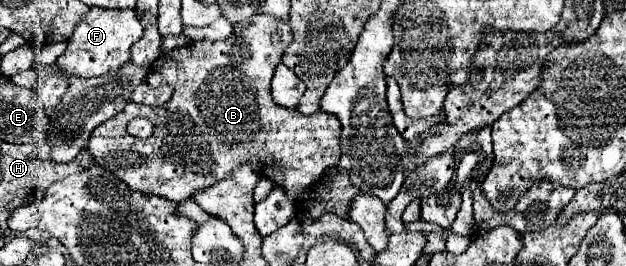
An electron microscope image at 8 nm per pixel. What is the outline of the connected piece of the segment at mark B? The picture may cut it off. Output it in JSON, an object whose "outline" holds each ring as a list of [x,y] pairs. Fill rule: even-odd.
{"outline":[[[253,16],[247,20],[247,24],[235,24],[233,34],[235,36],[223,42],[199,40],[187,48],[175,48],[167,54],[161,54],[153,62],[147,80],[151,84],[173,84],[173,96],[163,106],[143,106],[129,102],[123,112],[95,128],[87,146],[95,162],[123,180],[131,190],[163,196],[173,202],[185,202],[193,192],[219,182],[243,162],[251,164],[257,176],[269,178],[281,188],[287,188],[287,196],[295,200],[295,196],[313,184],[327,168],[337,166],[341,158],[339,118],[323,110],[305,116],[297,108],[283,108],[275,104],[271,96],[273,72],[281,62],[281,54],[291,42],[291,28],[287,28],[287,20]],[[137,116],[149,118],[155,126],[153,134],[145,140],[127,132],[127,124]]]}

